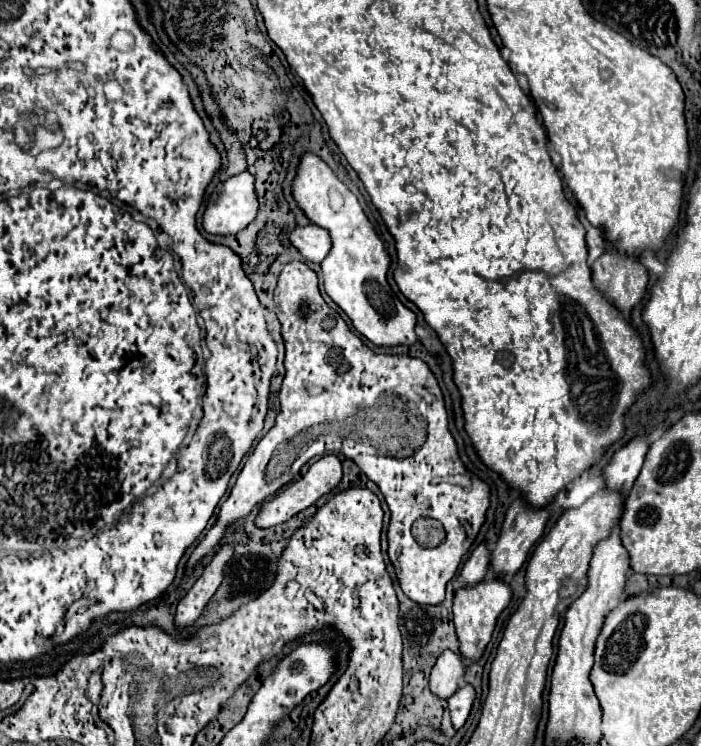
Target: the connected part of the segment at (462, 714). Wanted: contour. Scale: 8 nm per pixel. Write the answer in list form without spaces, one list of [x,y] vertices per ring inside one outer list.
[[[465,685],[461,687],[447,703],[449,703],[449,713],[451,713],[451,723],[453,723],[453,729],[461,729],[463,723],[467,721],[469,717],[469,711],[471,711],[471,705],[475,701],[475,689],[471,685]]]

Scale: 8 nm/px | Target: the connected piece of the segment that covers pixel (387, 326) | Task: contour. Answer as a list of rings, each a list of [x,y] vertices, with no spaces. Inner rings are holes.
[[[305,151],[299,157],[297,175],[291,183],[291,195],[311,223],[329,231],[331,251],[321,261],[325,293],[349,315],[353,327],[371,343],[379,347],[413,345],[417,341],[415,313],[409,311],[387,285],[391,259],[357,197],[337,179],[329,165],[311,151]]]

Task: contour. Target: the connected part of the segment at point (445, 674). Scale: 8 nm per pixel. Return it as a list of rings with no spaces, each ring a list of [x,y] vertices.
[[[445,651],[437,659],[437,663],[429,675],[431,693],[437,695],[439,699],[449,699],[457,691],[459,679],[463,677],[463,673],[465,673],[465,665],[463,665],[461,657],[455,655],[453,651]]]

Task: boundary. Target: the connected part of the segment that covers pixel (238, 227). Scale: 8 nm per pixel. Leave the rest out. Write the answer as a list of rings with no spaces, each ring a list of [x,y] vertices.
[[[245,171],[219,183],[217,197],[209,201],[203,213],[203,229],[207,233],[235,235],[255,219],[259,203],[253,181],[255,179]]]

